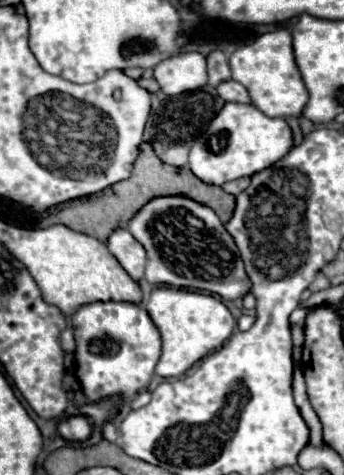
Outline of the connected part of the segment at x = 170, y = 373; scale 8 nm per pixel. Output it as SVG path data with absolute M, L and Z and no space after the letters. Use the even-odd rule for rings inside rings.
M156 287L150 295L146 311L162 337L162 355L156 363L156 375L160 377L180 377L186 373L198 359L222 347L222 343L234 333L236 321L228 307L212 295L186 291L186 289L168 289Z

